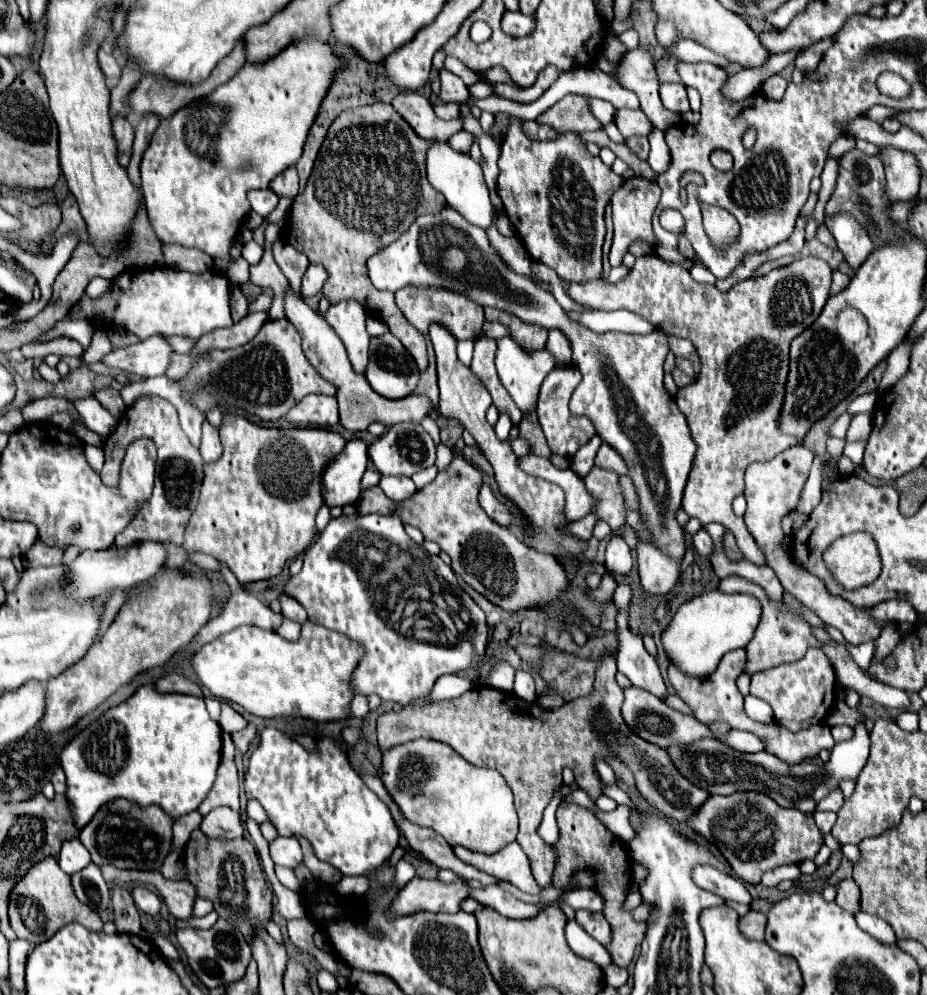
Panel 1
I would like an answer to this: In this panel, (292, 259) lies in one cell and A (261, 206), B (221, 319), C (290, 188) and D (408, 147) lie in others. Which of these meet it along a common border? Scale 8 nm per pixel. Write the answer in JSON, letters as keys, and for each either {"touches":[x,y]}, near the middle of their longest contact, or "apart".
{"A":"apart","B":"apart","C":"apart","D":{"touches":[296,249]}}

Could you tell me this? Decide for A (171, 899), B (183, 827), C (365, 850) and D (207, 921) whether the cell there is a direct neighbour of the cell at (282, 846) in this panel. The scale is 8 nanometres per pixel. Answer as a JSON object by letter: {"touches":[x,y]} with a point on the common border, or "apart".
{"A":"apart","B":"apart","C":{"touches":[287,836]},"D":"apart"}

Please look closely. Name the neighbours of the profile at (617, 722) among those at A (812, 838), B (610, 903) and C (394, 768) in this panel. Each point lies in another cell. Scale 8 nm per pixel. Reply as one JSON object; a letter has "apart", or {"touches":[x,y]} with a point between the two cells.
{"A":{"touches":[698,809]},"B":{"touches":[554,865]},"C":{"touches":[473,764]}}

